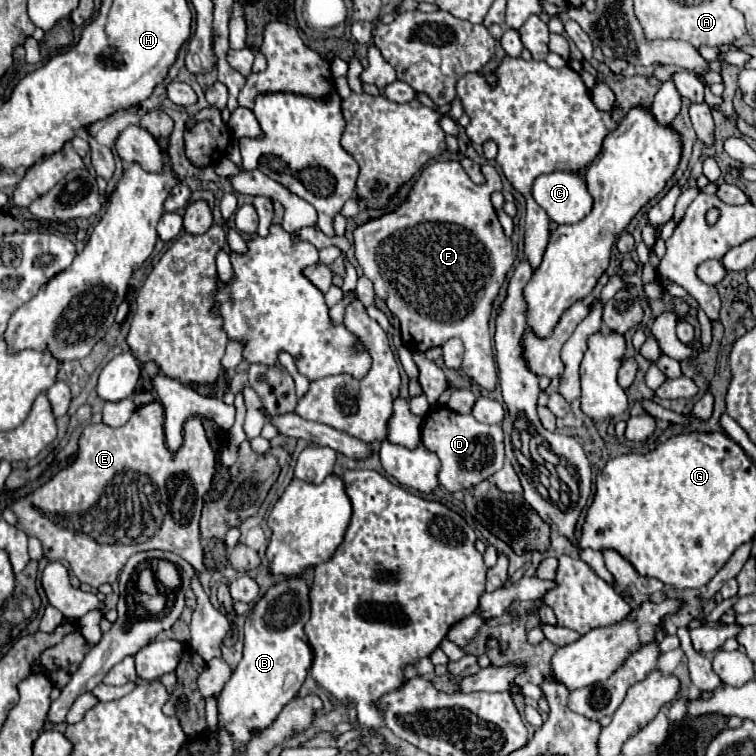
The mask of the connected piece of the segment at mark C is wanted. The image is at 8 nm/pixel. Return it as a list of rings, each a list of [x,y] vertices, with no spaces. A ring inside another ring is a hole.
[[[552,171],[540,175],[532,185],[534,201],[554,223],[578,223],[592,211],[592,195],[582,175]]]

